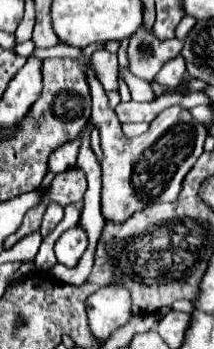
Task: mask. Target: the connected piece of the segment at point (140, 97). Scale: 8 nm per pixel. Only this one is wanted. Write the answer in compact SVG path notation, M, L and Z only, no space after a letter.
M120 67L120 69L118 69L118 75L120 75L120 77L126 81L126 85L130 87L130 93L132 93L132 99L134 99L134 101L150 101L150 99L154 99L152 87L150 87L146 81L136 79L126 67Z

